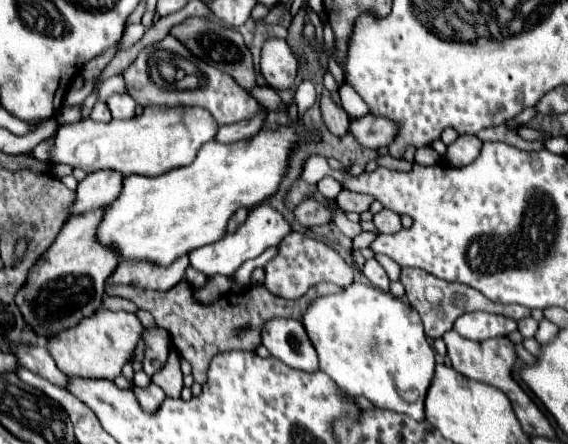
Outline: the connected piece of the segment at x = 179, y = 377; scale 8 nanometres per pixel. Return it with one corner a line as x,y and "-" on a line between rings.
171,349
169,353
169,359
167,359
167,365
157,371
151,381
155,385
159,385
167,397
181,397
181,391
183,389
183,373
179,369
179,355
175,349

